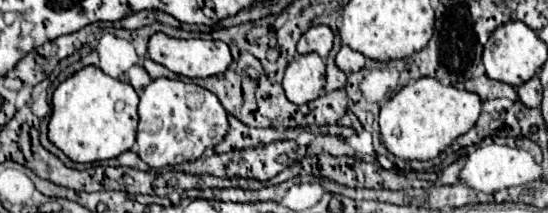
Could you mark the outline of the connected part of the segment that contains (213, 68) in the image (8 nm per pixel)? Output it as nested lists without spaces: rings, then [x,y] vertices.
[[[156,32],[150,38],[148,56],[154,62],[172,70],[174,74],[180,74],[180,76],[186,76],[186,78],[206,78],[206,76],[222,74],[232,62],[232,54],[222,40],[198,40],[198,38],[184,40],[184,38],[170,38],[164,32]]]

